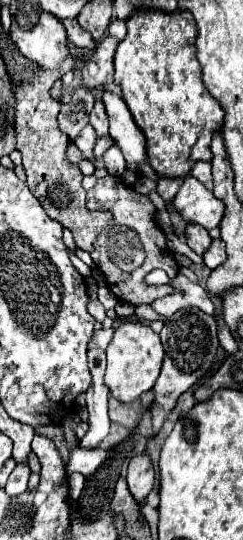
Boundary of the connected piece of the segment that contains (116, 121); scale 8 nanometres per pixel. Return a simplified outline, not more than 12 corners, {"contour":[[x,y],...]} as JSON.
{"contour":[[103,94],[109,134],[139,176],[147,140],[125,100]]}

